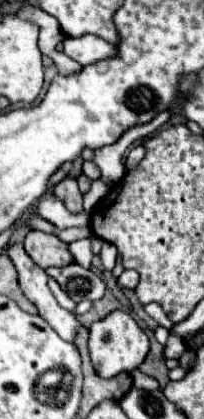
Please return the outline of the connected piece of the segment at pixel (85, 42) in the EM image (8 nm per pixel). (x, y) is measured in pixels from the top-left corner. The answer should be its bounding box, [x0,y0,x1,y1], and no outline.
[63,34,115,66]

